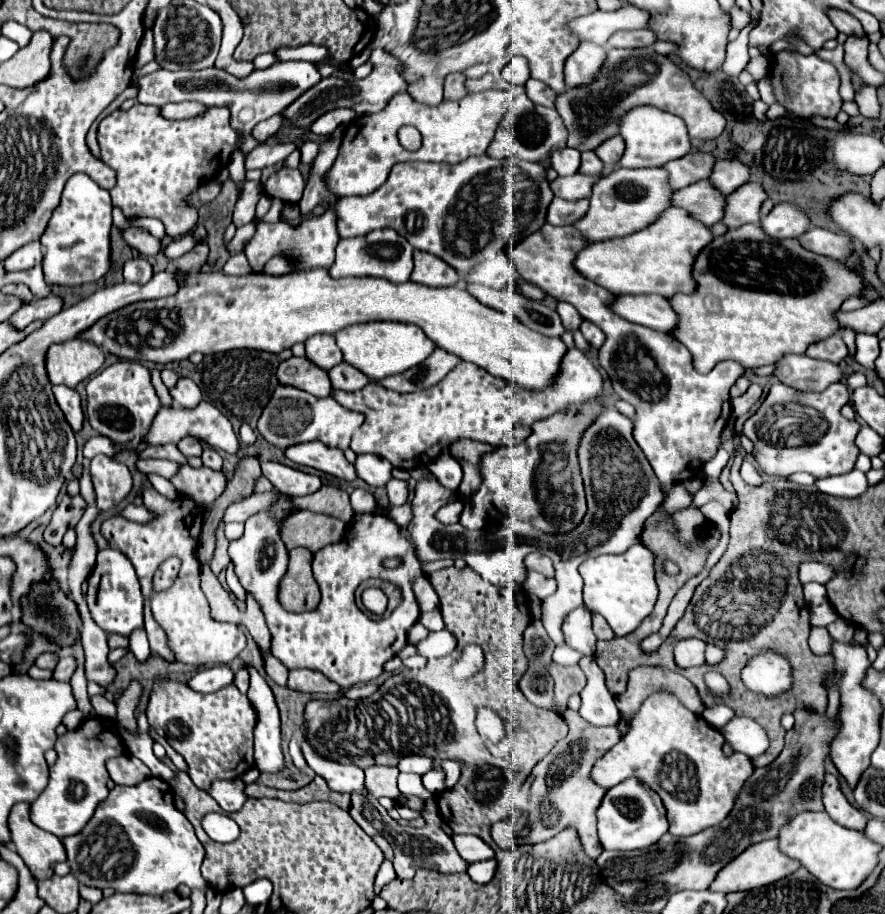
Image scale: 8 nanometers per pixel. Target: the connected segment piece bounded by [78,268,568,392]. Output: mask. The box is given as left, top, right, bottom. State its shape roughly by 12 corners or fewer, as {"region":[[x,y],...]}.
{"region":[[196,274],[78,338],[116,358],[280,354],[374,320],[532,392],[560,338],[412,280]]}

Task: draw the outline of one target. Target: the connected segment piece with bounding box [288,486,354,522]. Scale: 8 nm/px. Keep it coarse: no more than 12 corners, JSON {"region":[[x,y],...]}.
{"region":[[336,486],[288,498],[292,512],[322,512],[348,522],[354,516],[348,494]]}

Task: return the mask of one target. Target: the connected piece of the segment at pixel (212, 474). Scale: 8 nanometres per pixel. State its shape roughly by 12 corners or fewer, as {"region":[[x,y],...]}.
{"region":[[184,464],[170,482],[207,508],[224,492],[222,470]]}

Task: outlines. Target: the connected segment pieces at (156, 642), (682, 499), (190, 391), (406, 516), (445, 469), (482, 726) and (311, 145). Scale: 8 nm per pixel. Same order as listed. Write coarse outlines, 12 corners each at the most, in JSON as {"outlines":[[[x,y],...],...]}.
{"outlines":[[[148,602],[144,622],[152,652],[168,662],[176,662],[168,648],[166,632],[154,622]],[[682,484],[668,488],[664,514],[692,506],[692,496]],[[190,378],[170,390],[174,402],[196,408],[202,392]],[[410,504],[392,510],[392,518],[400,528],[410,522]],[[438,456],[428,470],[438,482],[454,490],[462,482],[460,464],[448,456]],[[492,708],[476,710],[476,728],[488,742],[504,738]],[[314,140],[300,148],[300,162],[310,166],[320,146]]]}

